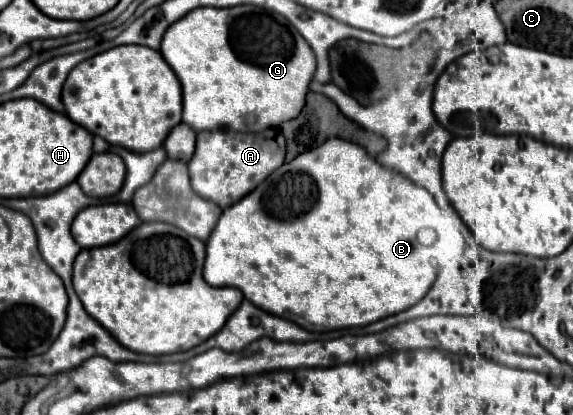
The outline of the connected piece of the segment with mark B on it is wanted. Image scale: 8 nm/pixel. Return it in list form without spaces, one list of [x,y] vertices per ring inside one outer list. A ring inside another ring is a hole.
[[[330,138],[322,146],[296,156],[288,164],[282,164],[254,192],[250,192],[238,204],[232,204],[230,208],[226,208],[222,212],[214,232],[210,234],[210,238],[206,242],[204,280],[214,288],[222,288],[222,286],[238,288],[256,308],[260,308],[268,314],[274,314],[278,318],[282,316],[284,320],[290,320],[310,332],[328,332],[328,330],[340,330],[340,328],[352,328],[352,326],[366,326],[380,318],[402,312],[402,310],[414,306],[418,300],[422,300],[422,296],[430,290],[430,286],[434,284],[436,274],[438,274],[434,249],[443,249],[442,255],[446,257],[448,244],[444,244],[444,240],[446,240],[444,236],[446,236],[444,234],[444,214],[442,214],[442,208],[436,204],[432,192],[426,192],[422,186],[406,180],[398,172],[384,168],[362,146],[342,140],[342,138]]]

